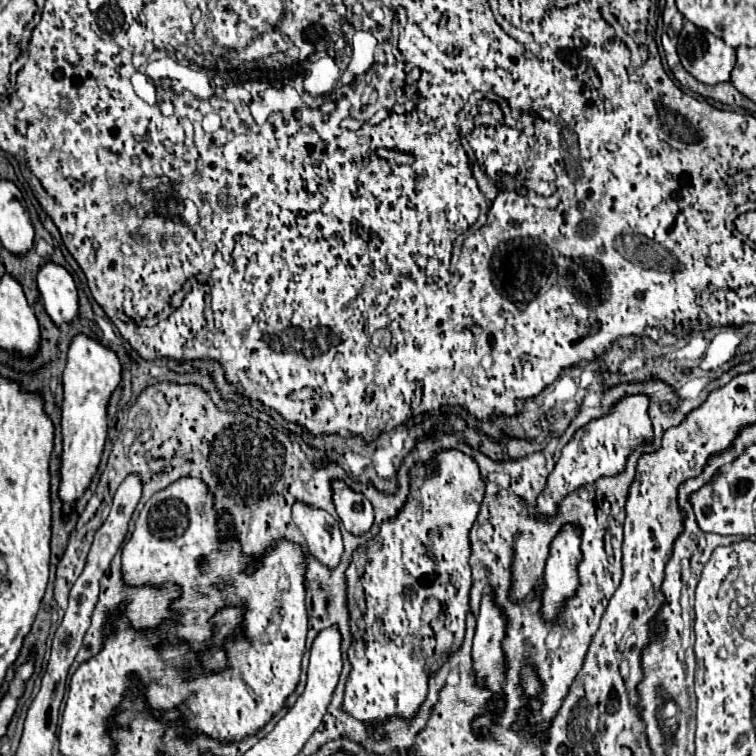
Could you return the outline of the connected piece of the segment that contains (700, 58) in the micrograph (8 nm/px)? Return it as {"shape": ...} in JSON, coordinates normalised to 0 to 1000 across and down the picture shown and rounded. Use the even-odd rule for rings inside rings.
{"shape":[[[906,28],[896,54],[896,70],[906,94],[933,112],[964,107],[972,86],[972,65],[943,44]]]}

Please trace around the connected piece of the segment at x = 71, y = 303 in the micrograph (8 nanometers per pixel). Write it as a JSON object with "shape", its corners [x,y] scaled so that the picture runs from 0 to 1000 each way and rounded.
{"shape":[[[60,348],[49,361],[52,388],[60,401],[60,411],[73,430],[94,427],[102,419],[102,380],[94,361],[78,348]]]}

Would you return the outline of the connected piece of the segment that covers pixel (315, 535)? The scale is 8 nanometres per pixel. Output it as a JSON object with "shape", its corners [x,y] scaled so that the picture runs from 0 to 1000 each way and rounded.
{"shape":[[[401,663],[388,665],[388,689],[406,716],[406,726],[427,747],[446,750],[454,734],[454,716],[448,689],[433,676]]]}

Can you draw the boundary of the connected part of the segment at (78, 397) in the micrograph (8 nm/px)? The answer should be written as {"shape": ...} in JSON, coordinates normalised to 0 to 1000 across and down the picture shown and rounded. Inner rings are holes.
{"shape":[[[102,440],[94,448],[89,464],[89,483],[83,491],[83,549],[81,549],[81,573],[83,573],[83,602],[81,602],[81,647],[83,676],[91,676],[97,665],[118,644],[120,631],[128,623],[134,597],[142,578],[142,533],[160,504],[160,478],[149,462],[136,456],[131,448]]]}

